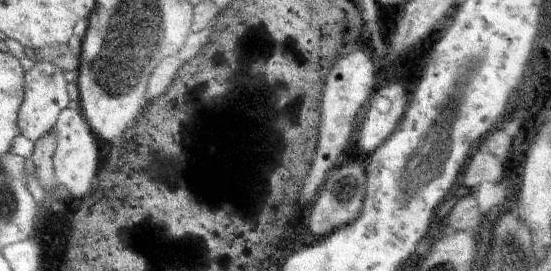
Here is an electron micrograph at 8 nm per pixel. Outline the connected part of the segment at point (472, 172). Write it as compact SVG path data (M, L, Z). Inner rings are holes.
M474 149L459 175L459 181L471 189L485 181L499 183L501 175L503 175L503 165L493 155L489 155L487 151Z

